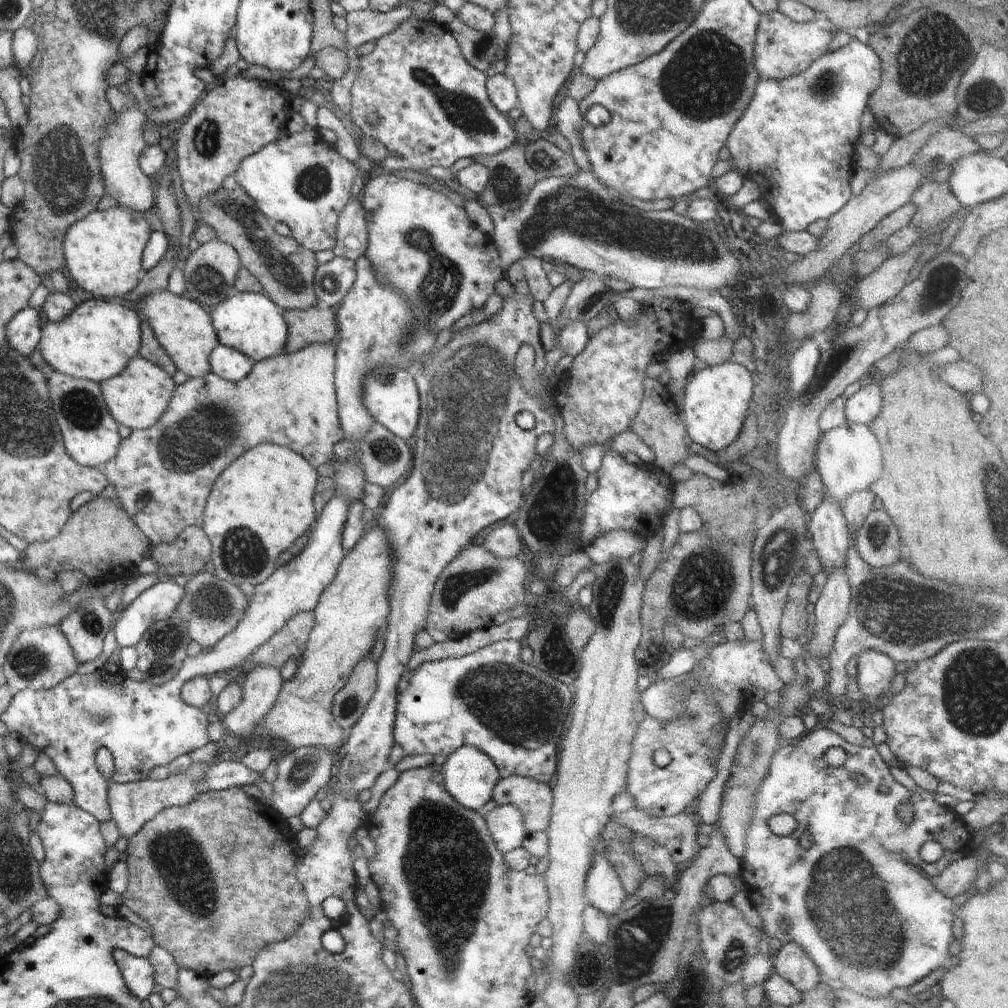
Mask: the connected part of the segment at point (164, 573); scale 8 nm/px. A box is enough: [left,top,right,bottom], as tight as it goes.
[151,526,212,578]

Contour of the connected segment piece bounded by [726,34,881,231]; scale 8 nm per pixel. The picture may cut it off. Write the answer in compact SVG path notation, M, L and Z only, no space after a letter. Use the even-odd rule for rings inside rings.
M854 38L842 48L834 49L822 56L819 56L805 71L796 73L789 77L780 77L775 79L763 78L757 82L753 99L743 112L743 115L736 121L734 129L729 134L726 148L730 152L733 170L736 171L744 179L750 179L754 184L758 185L760 199L764 199L772 209L773 216L782 224L786 231L805 231L809 224L817 220L827 220L834 213L837 213L853 195L850 191L849 181L853 176L851 173L856 164L852 160L856 142L861 137L861 116L869 106L869 98L873 92L881 86L881 60L880 57L869 47Z

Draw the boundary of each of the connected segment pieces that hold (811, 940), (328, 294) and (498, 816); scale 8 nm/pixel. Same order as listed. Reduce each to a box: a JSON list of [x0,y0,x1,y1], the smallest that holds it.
[[741,725,975,998],[314,256,356,310],[483,805,528,854]]

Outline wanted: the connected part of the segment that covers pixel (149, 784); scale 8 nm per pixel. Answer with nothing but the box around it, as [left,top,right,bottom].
[108,763,209,838]

